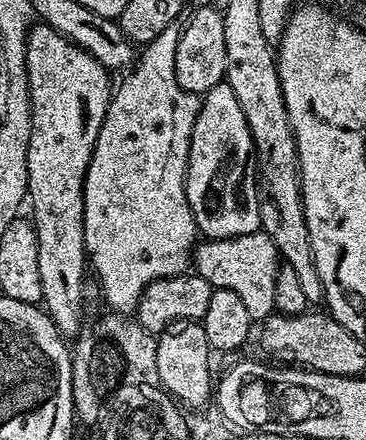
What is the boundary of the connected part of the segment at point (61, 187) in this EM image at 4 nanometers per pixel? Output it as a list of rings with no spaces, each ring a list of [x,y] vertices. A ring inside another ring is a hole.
[[[43,22],[37,23],[31,29],[30,39],[28,42],[28,57],[26,58],[26,66],[28,67],[28,85],[30,86],[30,102],[32,103],[32,129],[30,130],[30,146],[28,147],[28,195],[27,199],[30,201],[30,208],[32,204],[32,213],[30,213],[30,219],[33,224],[36,225],[36,233],[38,234],[38,271],[40,277],[42,278],[42,304],[46,309],[48,317],[54,322],[54,326],[60,335],[65,338],[75,338],[81,335],[82,329],[80,328],[84,324],[84,268],[86,272],[86,265],[88,264],[88,252],[84,248],[84,183],[86,182],[86,170],[90,166],[90,158],[94,154],[94,142],[98,142],[98,130],[102,130],[102,122],[106,118],[106,110],[108,109],[108,104],[112,100],[112,94],[114,91],[114,80],[111,80],[109,69],[102,66],[102,62],[98,62],[98,58],[94,58],[91,54],[88,53],[87,48],[80,48],[74,42],[67,40],[62,34],[58,34],[54,29],[50,27],[49,24]]]

